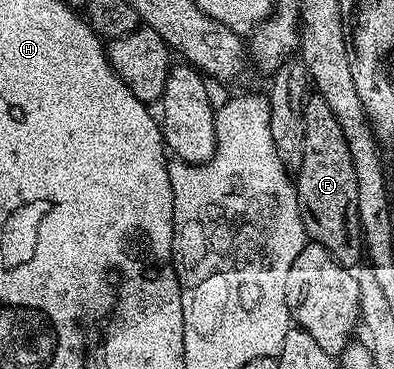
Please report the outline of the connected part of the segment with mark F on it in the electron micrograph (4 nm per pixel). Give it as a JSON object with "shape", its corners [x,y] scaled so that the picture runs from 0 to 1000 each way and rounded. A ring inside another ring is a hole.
{"shape":[[[807,257],[782,260],[772,279],[769,428],[746,493],[764,604],[782,645],[825,669],[825,680],[835,680],[855,713],[883,724],[914,715],[926,661],[906,572],[906,474],[865,333],[855,333],[835,279]]]}

